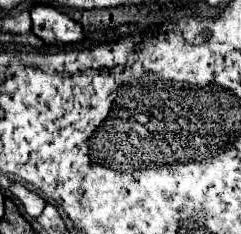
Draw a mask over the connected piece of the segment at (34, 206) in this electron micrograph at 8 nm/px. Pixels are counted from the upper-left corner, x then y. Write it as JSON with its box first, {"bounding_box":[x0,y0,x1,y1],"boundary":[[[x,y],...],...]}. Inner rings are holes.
{"bounding_box":[25,192,47,218],"boundary":[[[35,192],[27,194],[27,206],[25,206],[25,210],[27,210],[29,216],[37,218],[43,212],[45,206],[47,206],[47,200],[43,200],[39,194],[35,194]]]}

